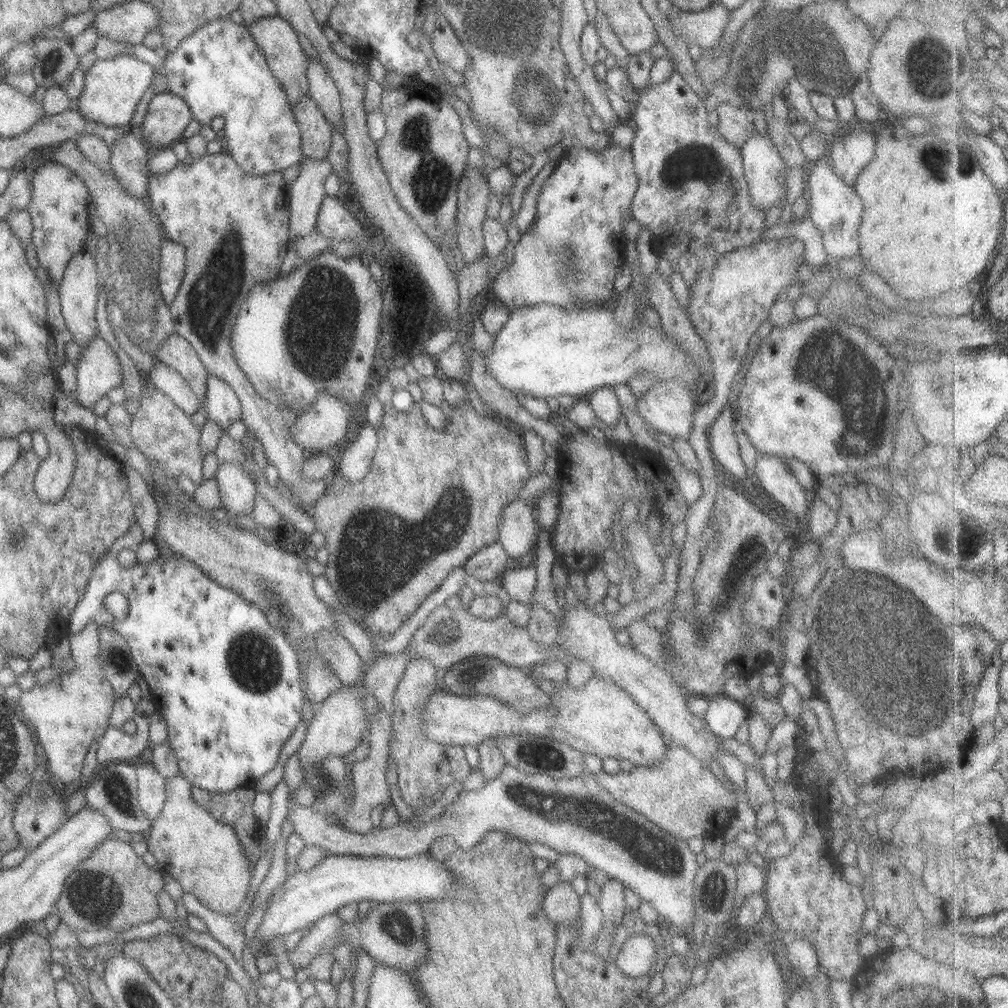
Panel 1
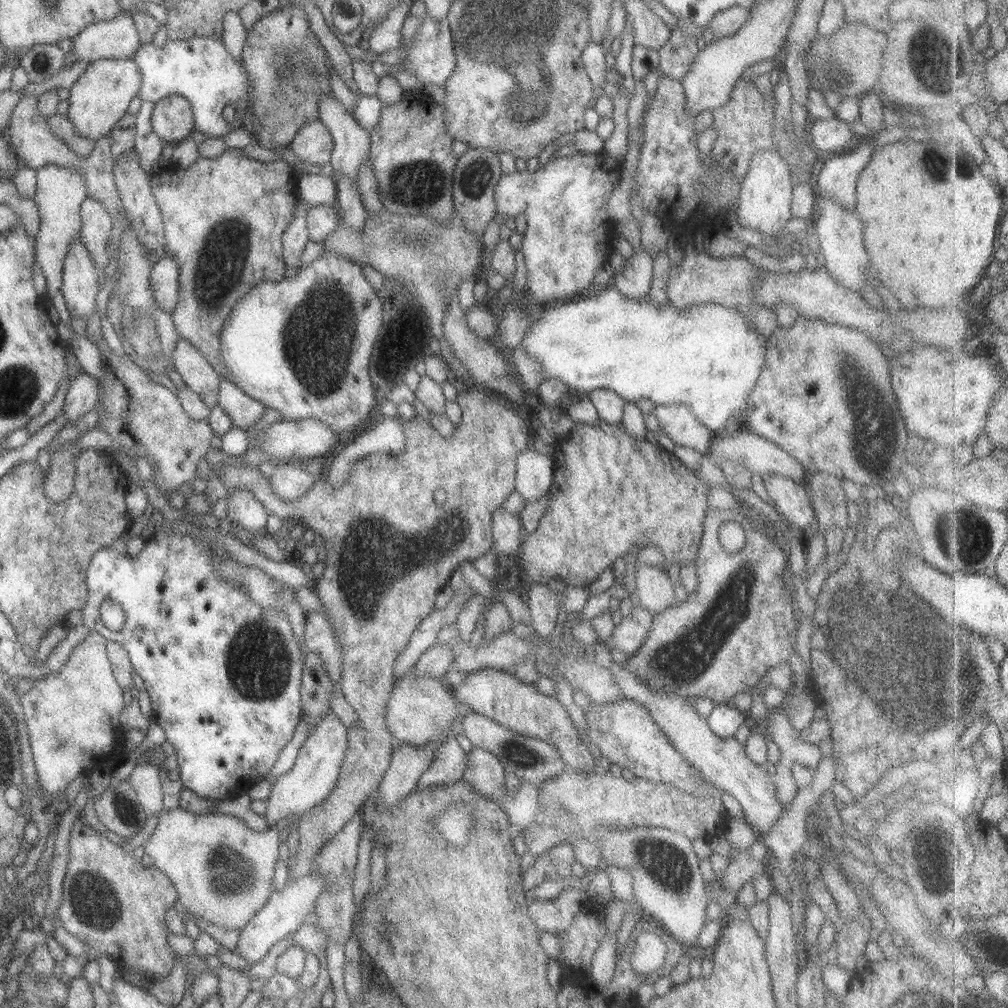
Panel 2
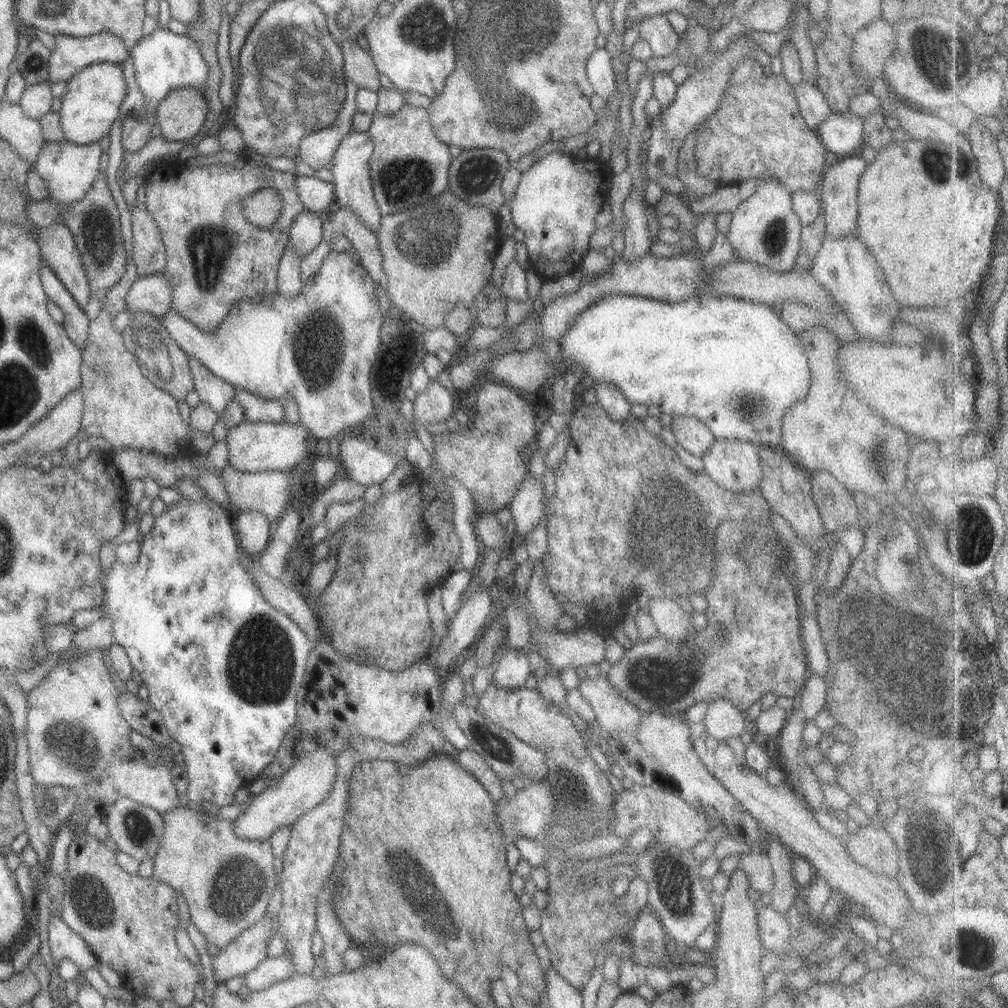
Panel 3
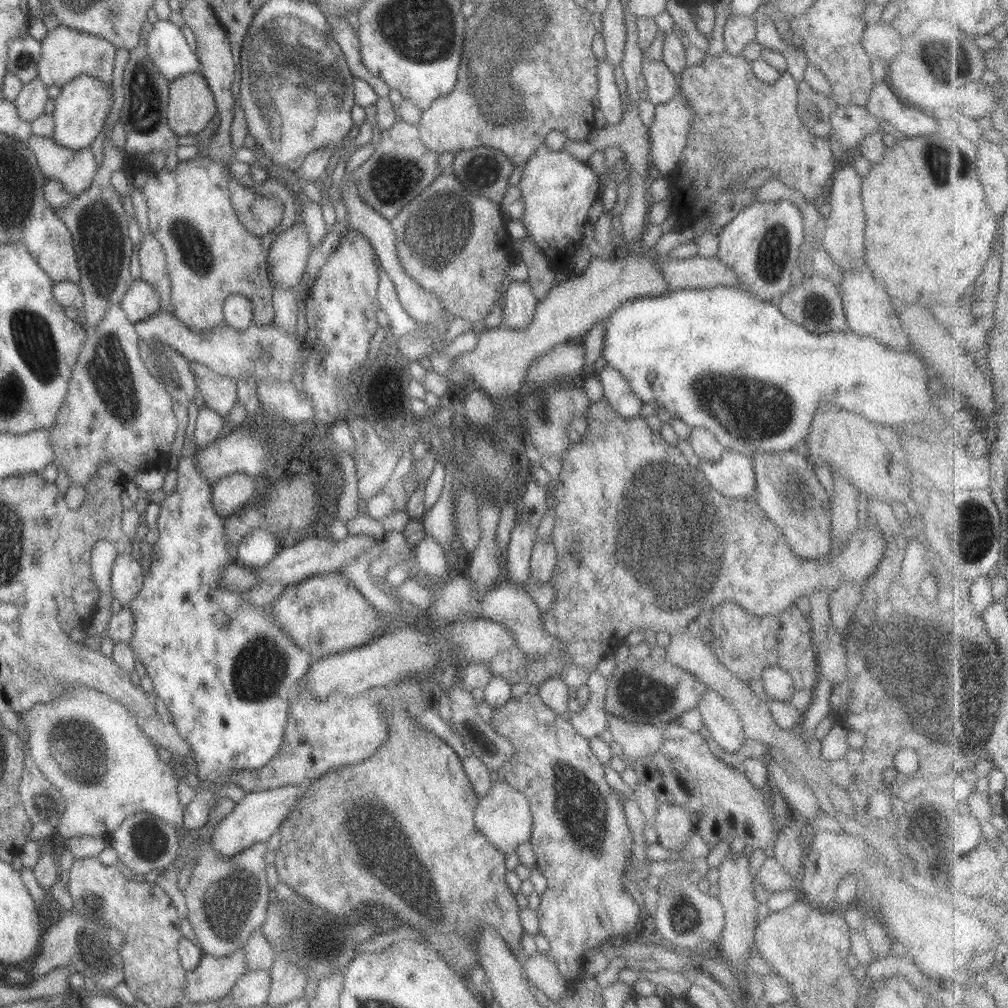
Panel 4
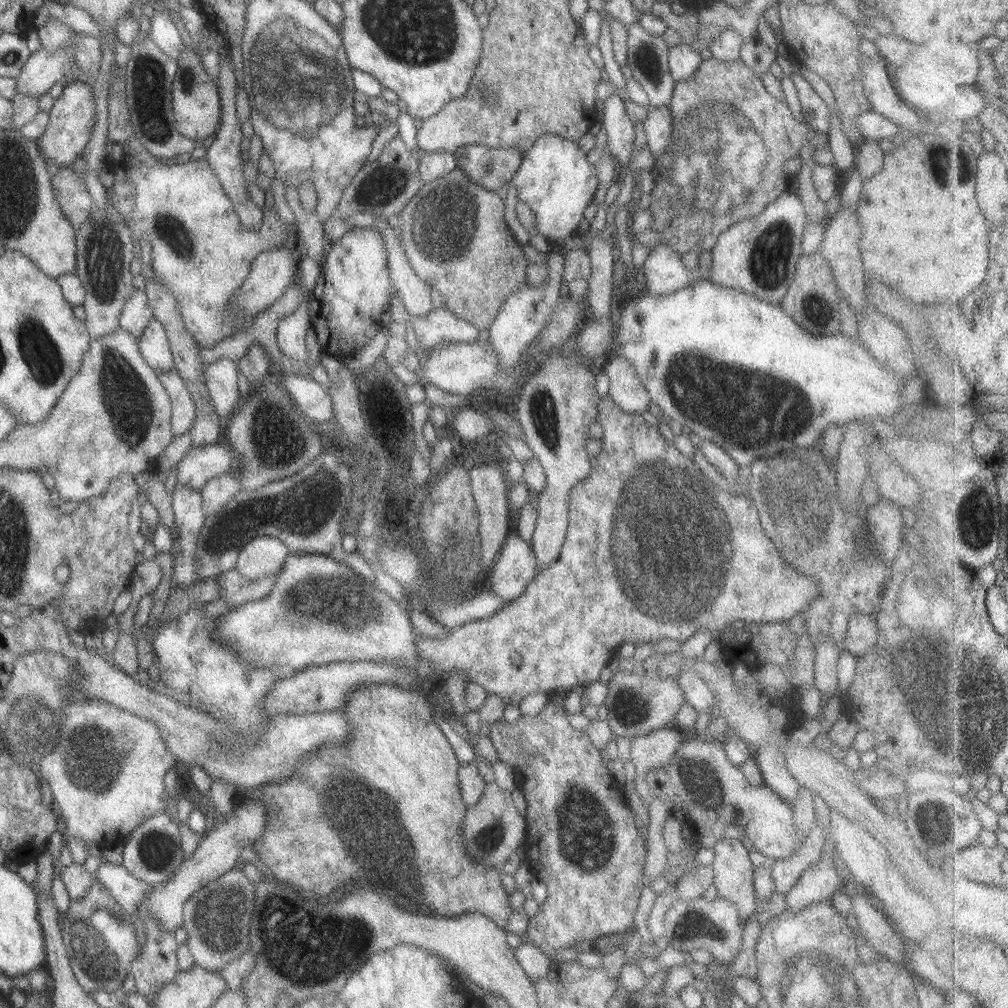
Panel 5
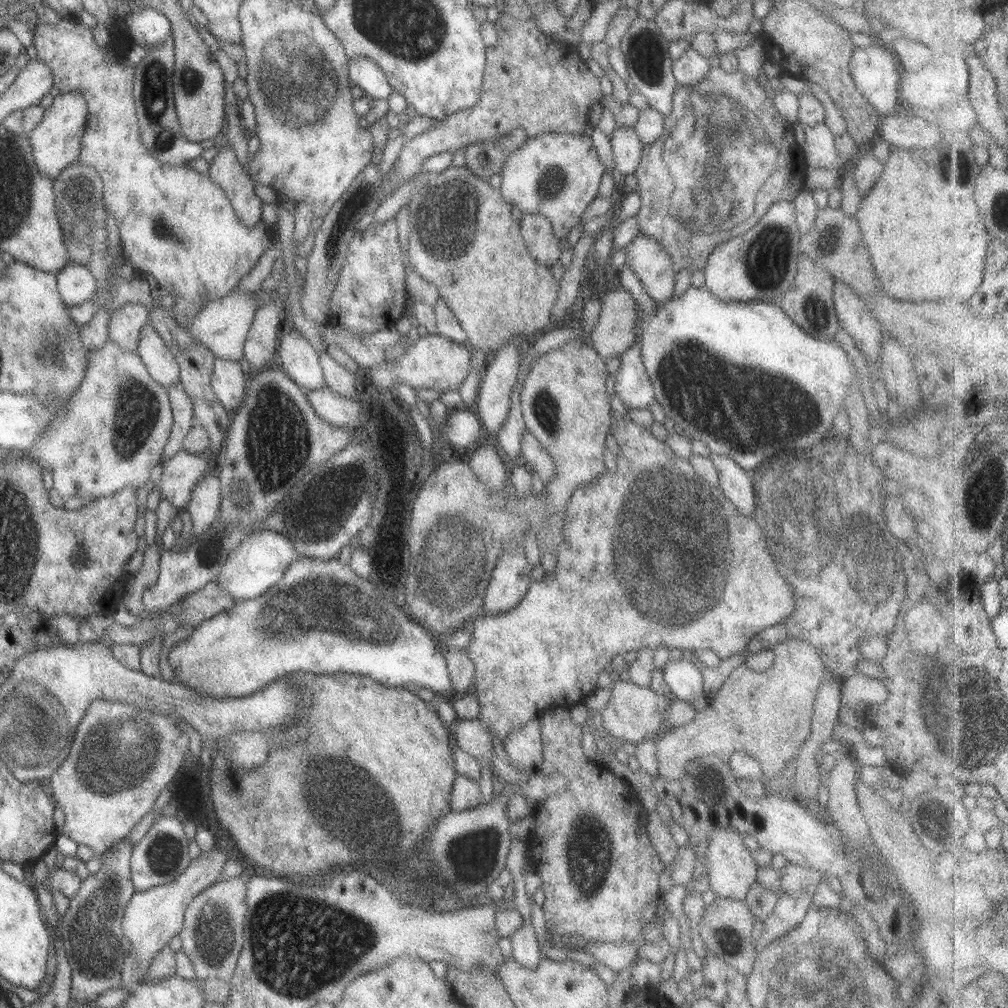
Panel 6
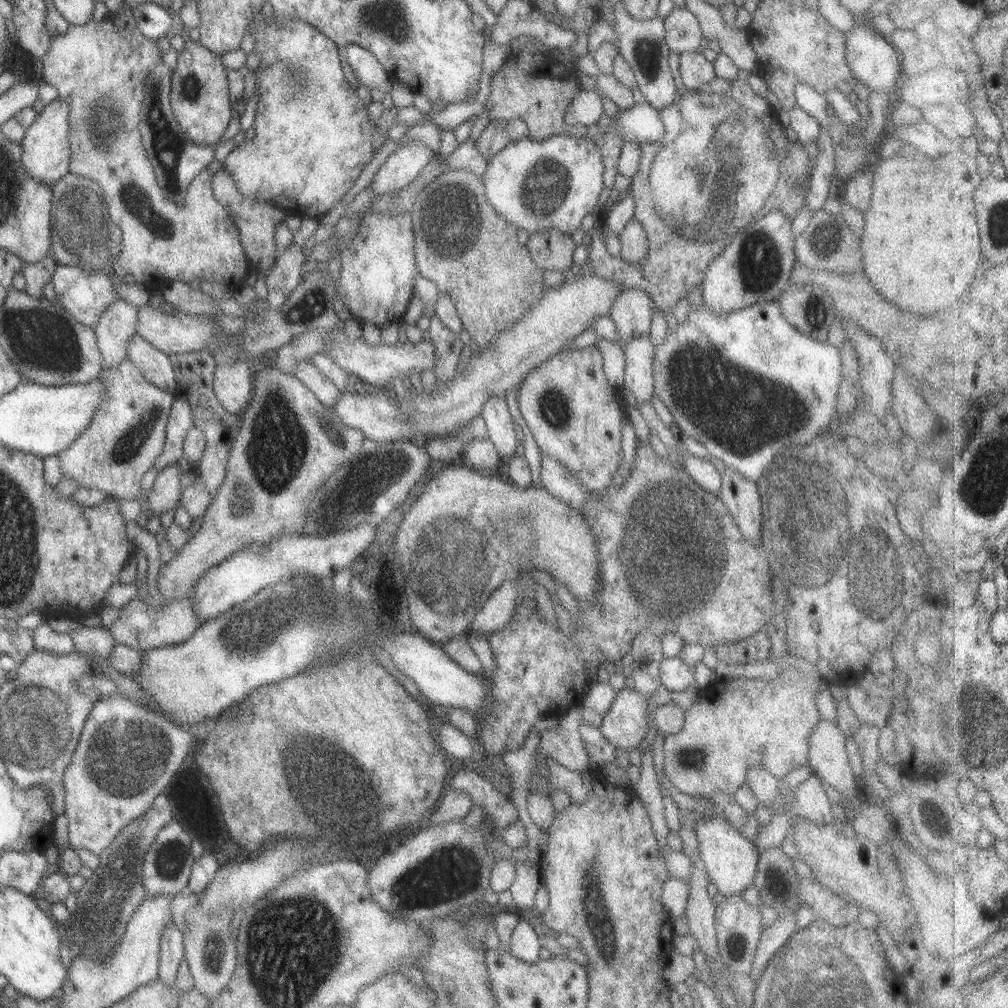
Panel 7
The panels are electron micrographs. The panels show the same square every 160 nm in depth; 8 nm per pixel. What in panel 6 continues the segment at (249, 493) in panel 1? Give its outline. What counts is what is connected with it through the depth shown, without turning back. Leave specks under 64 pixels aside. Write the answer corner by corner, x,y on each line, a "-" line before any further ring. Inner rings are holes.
267,528
253,530
226,554
226,561
213,581
233,602
257,598
277,584
284,570
298,557
301,555
292,542
282,534

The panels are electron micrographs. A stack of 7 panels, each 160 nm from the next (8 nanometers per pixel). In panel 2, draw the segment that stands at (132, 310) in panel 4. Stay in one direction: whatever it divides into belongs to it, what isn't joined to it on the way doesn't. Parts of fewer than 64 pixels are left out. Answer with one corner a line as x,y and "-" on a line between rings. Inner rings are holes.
166,250
152,265
149,280
149,290
155,306
169,314
177,302
179,287
177,265

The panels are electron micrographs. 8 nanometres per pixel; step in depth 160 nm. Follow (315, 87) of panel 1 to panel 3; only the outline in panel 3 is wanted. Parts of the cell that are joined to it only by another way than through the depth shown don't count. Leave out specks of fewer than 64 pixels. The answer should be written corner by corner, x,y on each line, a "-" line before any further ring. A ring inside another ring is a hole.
350,129
343,136
339,147
333,153
331,164
331,176
333,177
332,191
334,201
339,208
348,208
357,215
361,224
373,234
380,227
380,212
372,195
371,171
368,168
368,160
371,156
373,144
366,132
356,132

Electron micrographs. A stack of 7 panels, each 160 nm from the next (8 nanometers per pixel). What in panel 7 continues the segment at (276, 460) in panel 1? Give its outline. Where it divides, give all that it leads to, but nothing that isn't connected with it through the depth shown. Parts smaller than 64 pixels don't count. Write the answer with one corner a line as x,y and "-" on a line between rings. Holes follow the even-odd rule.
126,5
123,8
115,10
115,12
109,13
109,18
105,20
97,21
90,20
83,24
83,26
69,25
66,32
61,35
50,37
50,45
47,52
40,58
43,69
41,71
42,76
38,79
46,82
49,86
52,86
56,90
57,99
67,103
68,106
68,142
70,159
68,162
68,172
74,175
75,178
81,178
87,180
87,182
93,182
99,188
99,192
102,193
102,200
105,206
105,210
108,212
108,219
120,230
121,244
119,252
112,260
113,272
118,277
123,277
125,274
131,274
135,283
147,283
154,278
165,278
169,281
179,281
187,283
193,278
201,281
221,282
225,286
239,286
241,278
245,276
245,270
247,270
247,257
245,256
243,247
241,246
236,228
230,219
230,215
227,214
226,207
219,204
212,195
211,179
212,174
208,170
203,170
199,174
193,177
193,180
188,184
186,188
186,195
184,196
181,204
175,204
170,200
167,200
162,195
162,190
159,190
154,172
152,171
149,159
146,152
143,149
140,134
138,133
138,116
140,109
142,108
142,102
144,97
144,82
147,75
152,71
154,66
161,64
161,56
163,52
157,49
157,43
155,41
145,38
136,28
131,14
131,9

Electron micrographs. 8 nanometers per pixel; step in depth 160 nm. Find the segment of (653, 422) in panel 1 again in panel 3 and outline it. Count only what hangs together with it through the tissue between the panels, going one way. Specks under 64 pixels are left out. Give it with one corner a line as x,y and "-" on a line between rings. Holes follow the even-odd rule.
671,416
670,431
676,443
696,457
701,457
714,441
712,432
692,417

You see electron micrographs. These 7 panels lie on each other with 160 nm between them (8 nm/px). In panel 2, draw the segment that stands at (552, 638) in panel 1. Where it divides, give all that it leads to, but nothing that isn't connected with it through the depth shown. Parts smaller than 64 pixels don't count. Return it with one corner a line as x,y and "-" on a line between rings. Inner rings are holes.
533,584
527,592
527,614
532,634
541,641
547,641
557,618
557,612
562,606
562,598
558,597
546,585

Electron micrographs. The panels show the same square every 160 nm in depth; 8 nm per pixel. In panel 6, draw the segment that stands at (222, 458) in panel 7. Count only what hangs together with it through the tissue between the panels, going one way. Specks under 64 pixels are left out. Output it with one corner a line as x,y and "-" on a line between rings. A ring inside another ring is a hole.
160,304
158,308
149,310
146,324
153,327
155,333
163,340
165,347
174,357
178,367
178,384
183,389
183,393
189,396
191,400
192,419
194,423
206,432
208,438
208,448
204,453
207,454
211,461
217,461
223,446
224,437
230,428
229,425
231,425
231,415
220,406
210,388
214,357
201,343
195,343
195,340
187,335
186,329
179,326

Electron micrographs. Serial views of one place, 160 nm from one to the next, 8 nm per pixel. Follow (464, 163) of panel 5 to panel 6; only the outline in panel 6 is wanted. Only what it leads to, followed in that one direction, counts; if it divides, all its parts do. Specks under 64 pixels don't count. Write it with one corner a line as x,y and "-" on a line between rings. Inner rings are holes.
514,128
495,140
469,144
465,148
465,168
486,181
490,175
498,174
505,157
527,139
523,129

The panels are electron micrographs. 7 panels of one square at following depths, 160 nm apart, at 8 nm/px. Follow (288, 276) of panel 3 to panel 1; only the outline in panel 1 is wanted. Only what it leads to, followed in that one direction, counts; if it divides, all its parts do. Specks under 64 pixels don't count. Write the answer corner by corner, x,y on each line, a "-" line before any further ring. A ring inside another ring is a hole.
303,158
297,177
286,186
288,194
288,244
292,238
309,234
315,226
317,211
324,197
323,183
332,172
325,158

